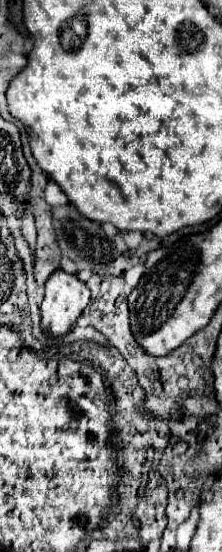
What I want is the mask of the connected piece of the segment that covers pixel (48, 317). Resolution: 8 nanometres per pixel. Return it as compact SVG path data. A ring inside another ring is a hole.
M57 270L45 284L41 310L41 330L51 336L65 336L83 308L89 304L89 288L75 276Z

